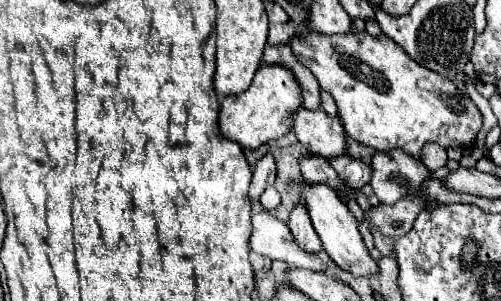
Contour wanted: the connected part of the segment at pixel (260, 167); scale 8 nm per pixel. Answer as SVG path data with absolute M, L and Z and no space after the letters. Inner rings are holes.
M268 152L254 166L254 174L252 174L252 182L250 182L250 198L258 200L260 194L268 186L274 184L274 180L276 180L276 162L274 162L274 156Z

